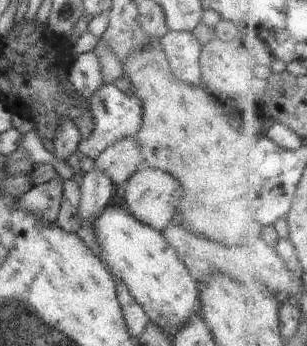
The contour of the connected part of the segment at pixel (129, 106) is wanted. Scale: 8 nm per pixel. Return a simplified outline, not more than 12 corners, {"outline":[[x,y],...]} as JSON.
{"outline":[[103,84],[88,102],[91,136],[80,156],[95,161],[114,142],[135,140],[142,125],[139,99]]}

